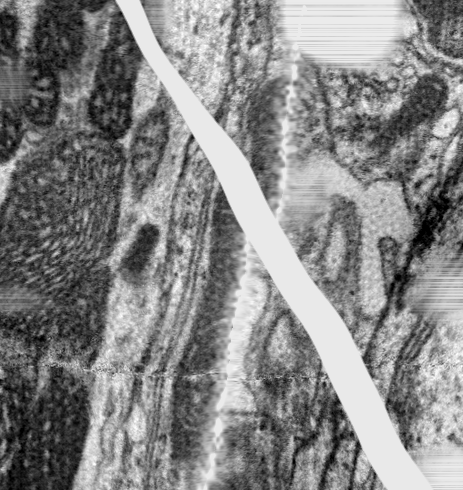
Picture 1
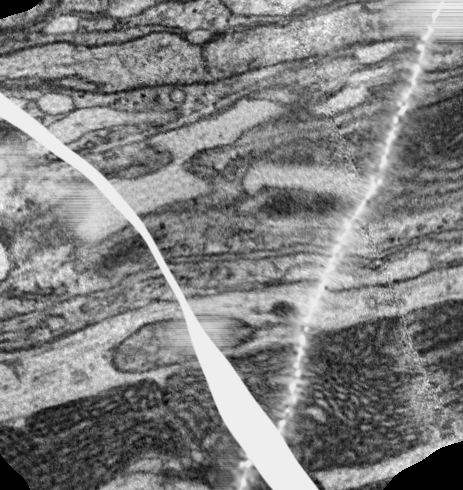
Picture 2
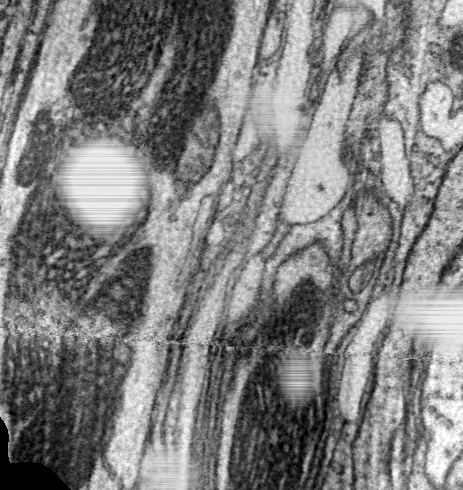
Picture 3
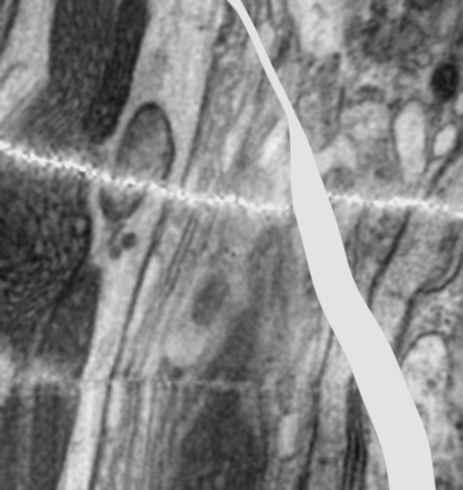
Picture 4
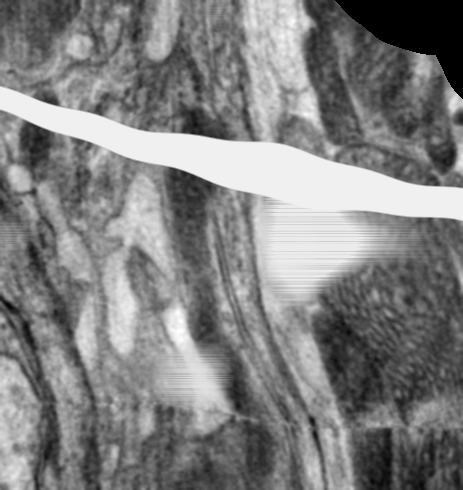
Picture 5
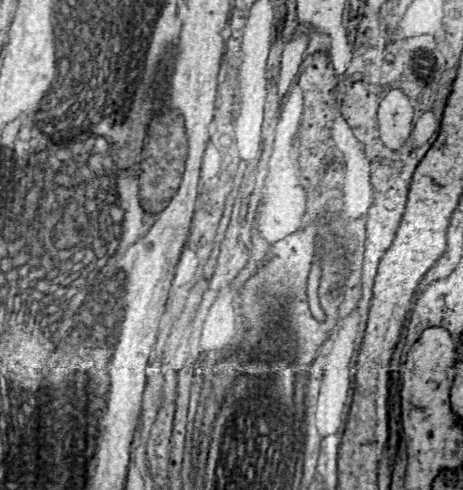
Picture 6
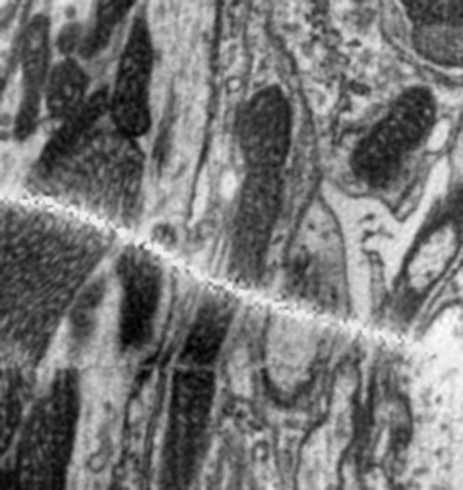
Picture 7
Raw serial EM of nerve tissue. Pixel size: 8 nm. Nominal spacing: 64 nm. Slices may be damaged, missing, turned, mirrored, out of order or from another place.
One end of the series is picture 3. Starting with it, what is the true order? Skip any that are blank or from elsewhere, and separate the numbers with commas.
3, 6, 4, 2, 5, 1, 7

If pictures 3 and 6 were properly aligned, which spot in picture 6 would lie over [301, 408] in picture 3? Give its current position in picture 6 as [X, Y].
[283, 425]

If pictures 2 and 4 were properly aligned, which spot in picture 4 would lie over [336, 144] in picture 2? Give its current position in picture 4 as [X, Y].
[231, 379]

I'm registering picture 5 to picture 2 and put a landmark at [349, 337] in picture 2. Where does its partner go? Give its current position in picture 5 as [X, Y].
[334, 360]

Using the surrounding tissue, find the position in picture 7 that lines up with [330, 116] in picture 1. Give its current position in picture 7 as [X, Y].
[321, 124]

